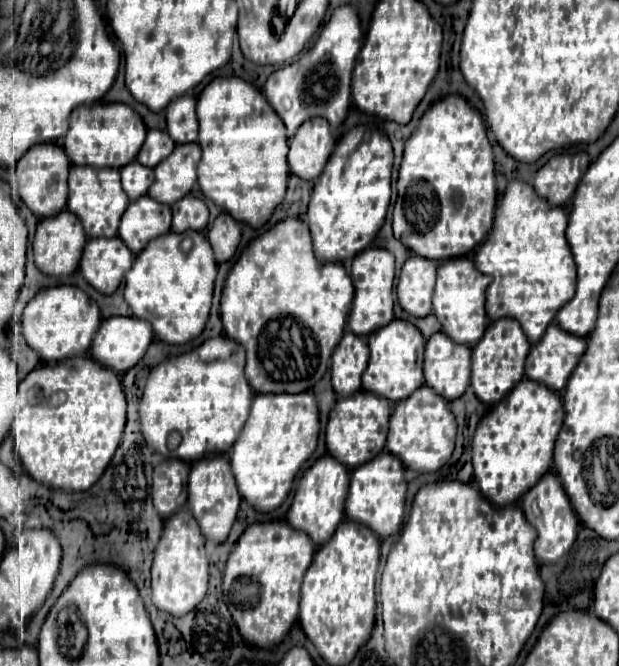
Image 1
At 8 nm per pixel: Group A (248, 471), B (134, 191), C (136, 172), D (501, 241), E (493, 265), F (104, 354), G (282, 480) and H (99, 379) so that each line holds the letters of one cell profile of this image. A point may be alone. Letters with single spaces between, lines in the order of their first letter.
A G
B C
D E
F
H

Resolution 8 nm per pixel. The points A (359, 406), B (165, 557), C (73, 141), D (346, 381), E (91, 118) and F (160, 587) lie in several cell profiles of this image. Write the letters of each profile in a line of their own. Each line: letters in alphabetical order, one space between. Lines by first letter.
A
B F
C E
D

